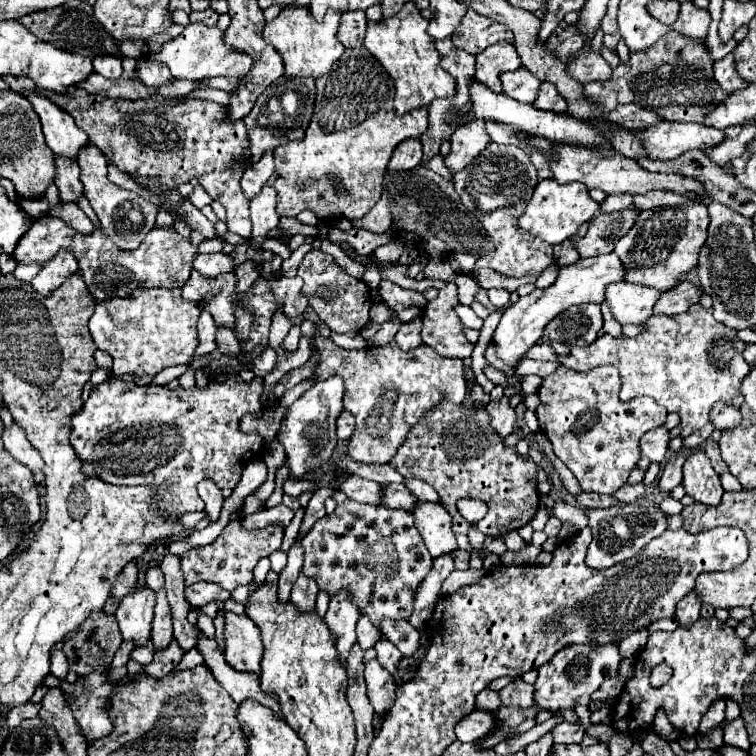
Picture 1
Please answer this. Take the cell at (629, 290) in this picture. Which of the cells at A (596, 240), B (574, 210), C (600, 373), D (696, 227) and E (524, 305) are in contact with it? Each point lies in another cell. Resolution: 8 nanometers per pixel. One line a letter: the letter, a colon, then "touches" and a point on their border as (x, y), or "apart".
A: apart
B: apart
C: apart
D: touches (642, 285)
E: touches (608, 285)

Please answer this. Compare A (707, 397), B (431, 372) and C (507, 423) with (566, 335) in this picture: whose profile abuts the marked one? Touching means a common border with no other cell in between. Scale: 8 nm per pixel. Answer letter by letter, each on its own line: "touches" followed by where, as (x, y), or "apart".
A: touches (585, 345)
B: apart
C: apart

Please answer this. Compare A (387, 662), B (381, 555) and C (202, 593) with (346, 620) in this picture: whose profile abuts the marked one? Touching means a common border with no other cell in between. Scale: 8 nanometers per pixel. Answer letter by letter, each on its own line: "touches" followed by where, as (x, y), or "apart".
A: apart
B: touches (348, 599)
C: apart

